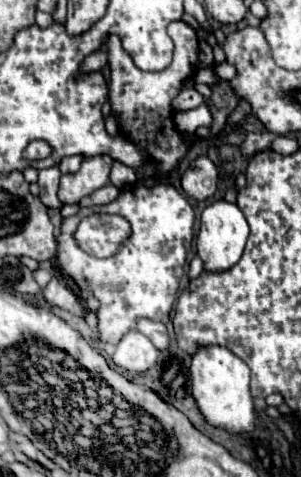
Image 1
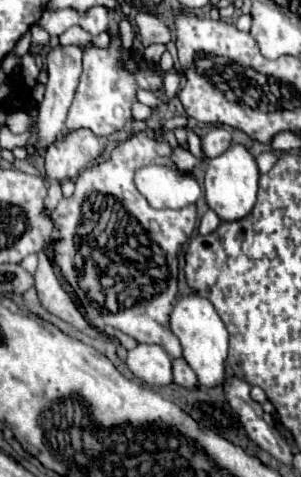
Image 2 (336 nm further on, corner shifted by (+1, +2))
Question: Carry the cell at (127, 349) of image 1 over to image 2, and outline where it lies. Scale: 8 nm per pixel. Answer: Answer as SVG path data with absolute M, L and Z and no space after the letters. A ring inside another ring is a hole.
M139 343L129 351L127 367L147 385L169 385L173 381L171 357L159 345Z

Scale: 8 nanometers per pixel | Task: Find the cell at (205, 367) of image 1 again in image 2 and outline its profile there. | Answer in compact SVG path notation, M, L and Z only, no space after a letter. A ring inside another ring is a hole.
M197 293L177 297L169 315L169 329L177 335L183 347L183 357L189 367L195 371L199 385L203 387L217 387L225 379L225 359L229 347L229 333L217 315L213 303Z

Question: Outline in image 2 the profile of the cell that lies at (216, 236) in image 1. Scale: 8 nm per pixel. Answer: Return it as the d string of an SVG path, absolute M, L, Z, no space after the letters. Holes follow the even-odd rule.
M231 145L219 157L209 159L205 171L205 199L221 221L243 219L255 205L259 189L259 167L245 145Z

